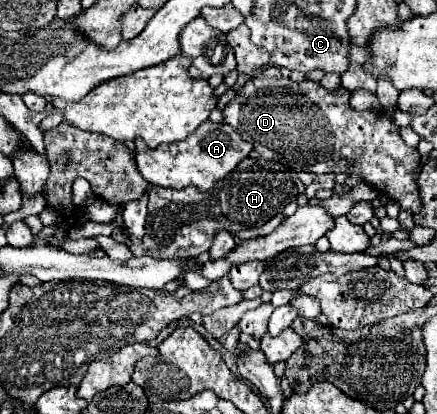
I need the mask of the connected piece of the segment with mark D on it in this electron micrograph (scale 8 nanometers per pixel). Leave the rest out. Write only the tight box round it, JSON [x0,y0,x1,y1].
[223,68,421,214]

